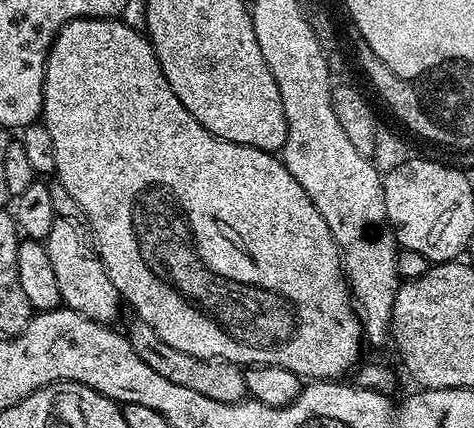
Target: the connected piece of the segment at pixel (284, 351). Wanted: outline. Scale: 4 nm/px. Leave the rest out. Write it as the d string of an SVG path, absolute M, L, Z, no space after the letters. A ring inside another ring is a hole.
M80 18L73 20L63 26L57 38L54 39L54 45L50 48L50 53L46 59L46 73L44 74L44 102L42 103L41 123L45 124L48 134L52 134L52 143L56 149L56 173L57 183L64 186L64 190L68 190L68 194L72 194L72 198L76 198L76 202L82 208L82 215L85 223L90 223L89 231L92 233L92 243L98 253L98 257L104 262L104 266L108 270L108 278L112 282L112 286L116 286L118 295L135 313L137 319L142 320L148 326L152 326L152 330L164 342L168 342L168 346L172 346L172 350L184 350L184 354L192 354L201 360L226 360L230 364L239 366L249 366L252 364L271 364L272 366L280 366L284 370L292 370L292 374L301 376L310 382L334 382L355 365L359 363L358 355L362 352L362 344L364 345L364 329L361 320L358 319L356 305L350 294L350 286L346 282L346 269L342 266L342 253L338 251L338 244L334 240L332 230L328 230L328 222L324 222L324 218L320 218L320 210L316 210L316 206L312 202L312 198L308 198L308 194L304 194L304 186L300 186L300 182L296 182L296 178L292 178L292 174L288 174L285 164L273 152L265 152L264 150L256 150L252 146L240 146L228 142L219 136L213 136L208 130L204 130L204 126L200 126L200 122L196 122L196 118L192 118L192 114L188 114L188 110L184 110L184 106L180 102L180 98L176 98L176 94L172 94L172 86L168 86L168 78L164 78L164 70L160 70L160 62L154 53L154 47L150 45L150 37L145 31L128 26L121 18L105 20L104 18Z

